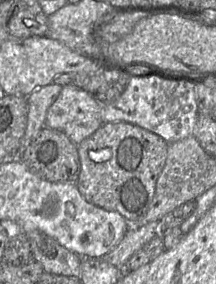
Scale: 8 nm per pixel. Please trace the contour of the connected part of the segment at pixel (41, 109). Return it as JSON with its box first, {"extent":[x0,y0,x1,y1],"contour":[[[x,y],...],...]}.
{"extent":[22,83,61,150],"contour":[[[51,83],[34,90],[27,96],[28,118],[26,131],[22,137],[22,150],[45,127],[47,111],[57,99],[61,90],[61,85]]]}

